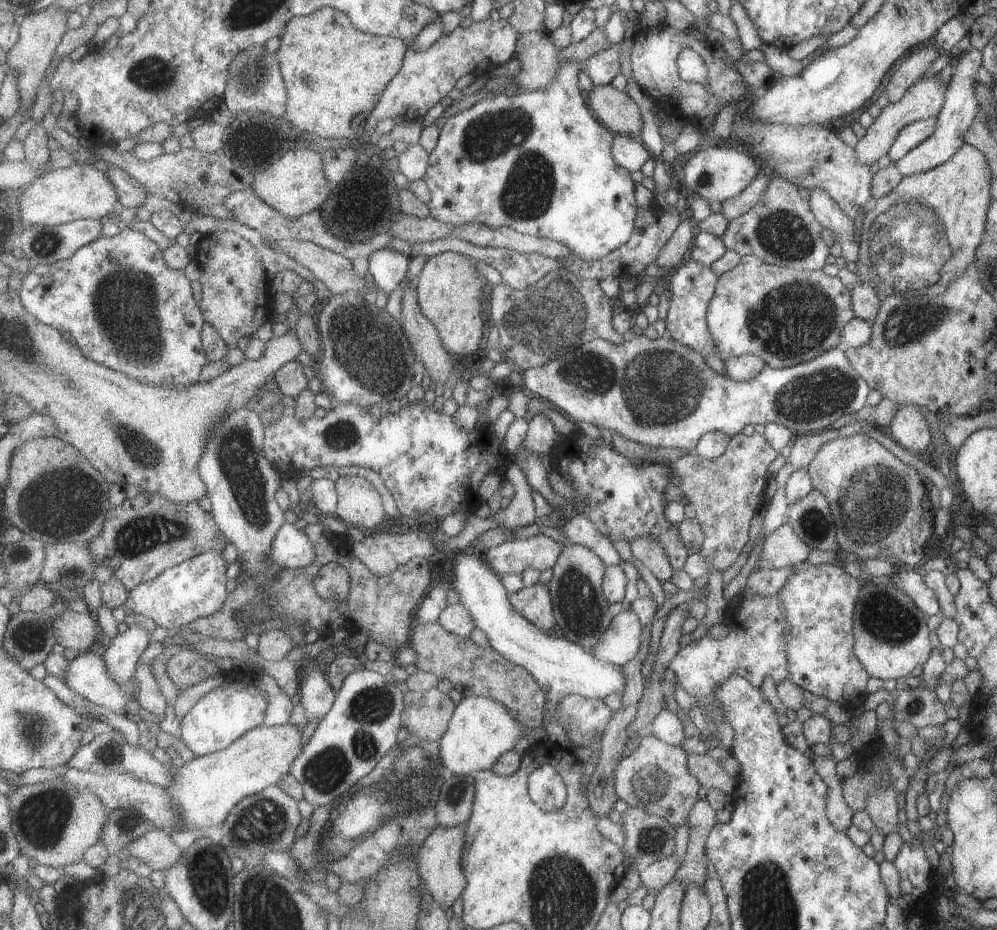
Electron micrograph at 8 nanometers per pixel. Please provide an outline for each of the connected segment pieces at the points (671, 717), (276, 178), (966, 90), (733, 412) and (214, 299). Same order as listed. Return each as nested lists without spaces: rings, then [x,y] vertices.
[[[662,708],[652,719],[650,734],[655,738],[674,747],[679,747],[685,742],[685,732],[683,732],[685,722],[680,712]]]
[[[295,148],[265,172],[257,173],[252,190],[259,200],[273,206],[283,216],[299,218],[321,208],[329,198],[333,186],[325,176],[325,159],[321,152],[313,148]]]
[[[969,49],[966,53],[957,57],[956,65],[953,66],[954,70],[949,79],[949,86],[945,90],[941,110],[935,116],[933,132],[923,142],[919,142],[917,146],[909,149],[909,152],[906,152],[899,160],[894,162],[901,176],[911,176],[935,168],[937,165],[947,162],[957,152],[957,149],[963,146],[965,132],[974,119],[978,117],[979,106],[977,106],[977,98],[975,98],[975,92],[973,92],[973,82],[976,80],[975,72],[977,72],[981,62],[980,50]]]
[[[638,331],[632,340],[618,345],[603,339],[591,340],[589,344],[581,344],[581,348],[566,358],[561,356],[521,373],[523,389],[535,397],[551,401],[577,422],[585,421],[613,434],[617,432],[619,436],[646,447],[677,448],[687,453],[695,448],[697,440],[705,432],[725,432],[732,437],[747,424],[780,424],[789,427],[795,436],[823,431],[840,416],[853,415],[867,405],[866,398],[870,390],[853,370],[844,348],[840,346],[829,348],[821,356],[795,366],[780,369],[763,366],[763,370],[751,380],[736,381],[715,373],[698,352],[671,337],[652,340]]]
[[[215,230],[210,235],[205,234],[194,248],[194,259],[199,261],[203,274],[200,284],[202,287],[201,308],[204,309],[206,322],[215,326],[219,334],[232,347],[237,348],[237,338],[248,337],[257,340],[257,330],[269,322],[273,316],[273,294],[270,292],[269,274],[261,260],[261,248],[255,248],[249,240],[246,240],[235,232],[220,232]]]

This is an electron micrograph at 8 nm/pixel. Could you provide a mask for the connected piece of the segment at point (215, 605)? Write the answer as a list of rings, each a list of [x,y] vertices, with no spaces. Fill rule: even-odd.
[[[217,550],[204,552],[167,569],[155,580],[137,585],[130,591],[124,610],[127,615],[142,614],[149,617],[157,625],[177,634],[179,630],[198,618],[208,617],[221,610],[230,593],[227,588],[229,566],[223,552]]]

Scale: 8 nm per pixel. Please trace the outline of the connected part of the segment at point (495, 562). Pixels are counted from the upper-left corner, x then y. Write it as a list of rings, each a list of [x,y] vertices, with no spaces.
[[[541,533],[531,538],[507,541],[501,546],[490,548],[483,555],[501,576],[521,576],[530,567],[545,576],[560,559],[561,552],[564,551],[562,546],[562,543]]]

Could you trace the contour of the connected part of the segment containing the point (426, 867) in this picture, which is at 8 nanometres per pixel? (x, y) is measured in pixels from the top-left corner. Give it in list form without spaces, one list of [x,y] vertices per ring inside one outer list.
[[[458,824],[449,830],[443,826],[436,827],[433,834],[425,840],[418,856],[418,871],[422,884],[427,886],[431,898],[439,902],[448,912],[456,900],[462,900],[465,889],[468,887],[468,876],[461,864],[465,842],[467,842],[465,828],[467,828],[466,824]]]

